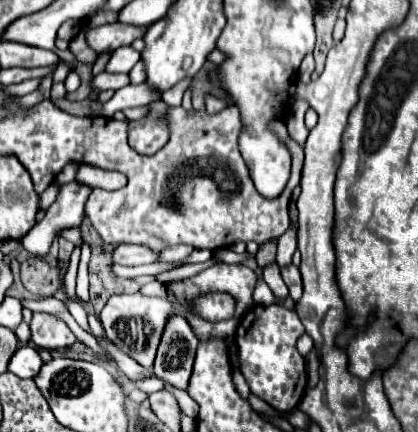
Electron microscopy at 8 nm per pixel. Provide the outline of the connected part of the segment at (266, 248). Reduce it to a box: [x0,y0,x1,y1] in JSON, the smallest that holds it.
[255,241,275,269]

